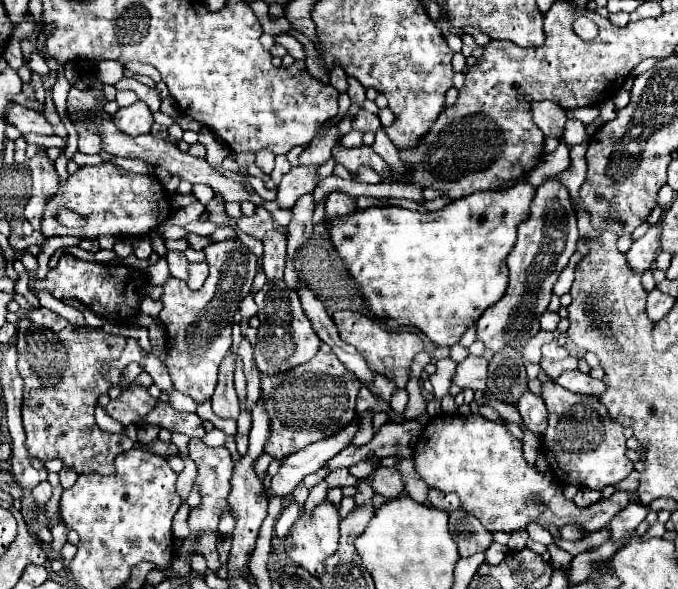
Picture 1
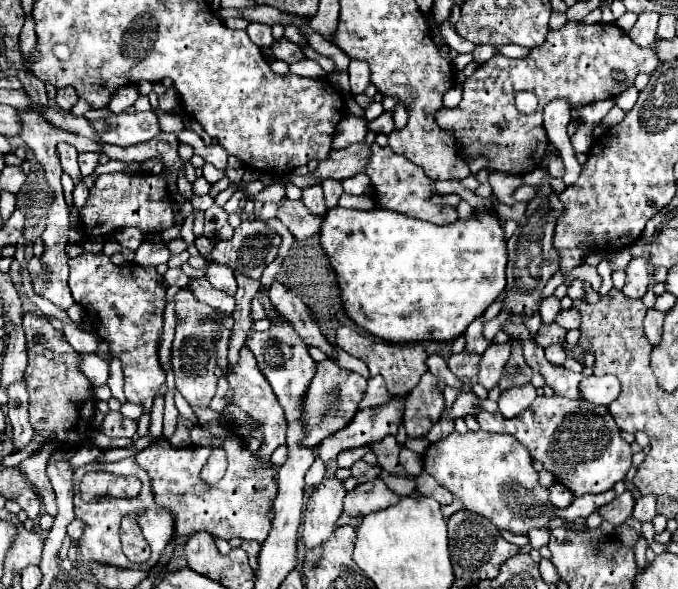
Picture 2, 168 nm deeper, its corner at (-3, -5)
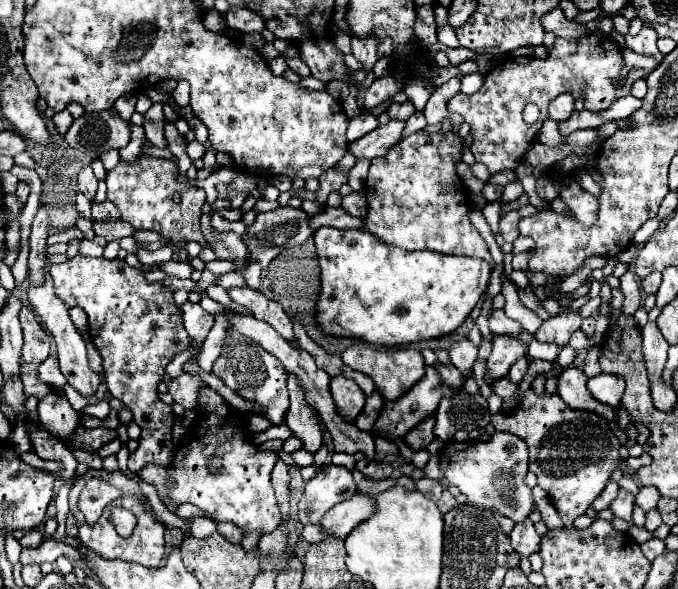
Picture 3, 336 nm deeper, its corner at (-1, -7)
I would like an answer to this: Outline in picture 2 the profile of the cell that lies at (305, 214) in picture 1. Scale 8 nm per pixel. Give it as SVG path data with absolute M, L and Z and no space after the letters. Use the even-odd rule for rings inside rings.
M310 186L304 190L302 194L302 202L306 204L306 208L314 214L324 214L328 208L326 208L326 200L324 200L324 192L322 192L322 186Z

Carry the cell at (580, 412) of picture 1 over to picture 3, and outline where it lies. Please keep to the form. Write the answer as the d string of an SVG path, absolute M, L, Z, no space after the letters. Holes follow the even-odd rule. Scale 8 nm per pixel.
M528 390L522 404L512 414L490 414L490 424L494 430L516 434L528 444L530 470L538 476L538 486L548 492L564 526L568 528L588 510L592 500L600 496L612 472L620 468L622 462L618 454L620 442L614 438L596 436L614 434L612 424L596 412L568 408L568 404L564 404L564 400L560 400L556 394L536 396L532 390ZM596 452L604 452L604 456L594 456Z

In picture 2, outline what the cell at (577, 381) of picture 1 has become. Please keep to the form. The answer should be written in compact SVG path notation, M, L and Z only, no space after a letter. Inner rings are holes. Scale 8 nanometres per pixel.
M610 374L590 376L580 382L580 392L582 392L582 398L588 402L608 406L610 402L614 402L614 398L618 398L620 382L618 382L618 378L614 378Z

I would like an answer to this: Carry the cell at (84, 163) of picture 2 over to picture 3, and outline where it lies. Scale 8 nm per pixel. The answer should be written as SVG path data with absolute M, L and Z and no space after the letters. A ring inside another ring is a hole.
M82 166L80 174L78 174L78 188L86 194L88 200L94 198L94 194L96 194L96 186L98 186L98 180L96 180L92 168L90 168L90 166Z

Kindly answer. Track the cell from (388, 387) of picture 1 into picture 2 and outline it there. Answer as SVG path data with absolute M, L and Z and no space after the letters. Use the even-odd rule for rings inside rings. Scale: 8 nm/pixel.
M374 376L368 380L368 390L360 402L360 408L374 408L380 404L386 404L390 400L390 394L386 390L384 378L382 376Z

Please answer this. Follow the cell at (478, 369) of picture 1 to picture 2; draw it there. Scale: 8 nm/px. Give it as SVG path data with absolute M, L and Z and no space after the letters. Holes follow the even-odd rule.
M510 342L506 344L490 344L488 350L482 354L482 362L480 362L480 384L490 390L498 384L498 378L502 374L502 368L506 366L510 358Z

